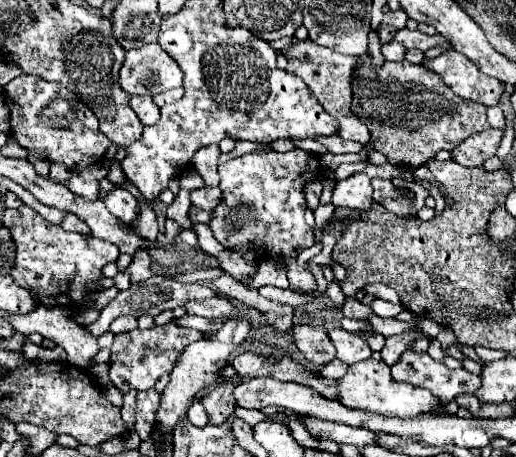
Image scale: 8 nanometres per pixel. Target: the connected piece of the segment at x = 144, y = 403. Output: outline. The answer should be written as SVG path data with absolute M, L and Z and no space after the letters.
M155 388L137 394L137 408L135 408L135 432L141 440L151 436L151 428L155 422L155 412L159 404L159 394Z

